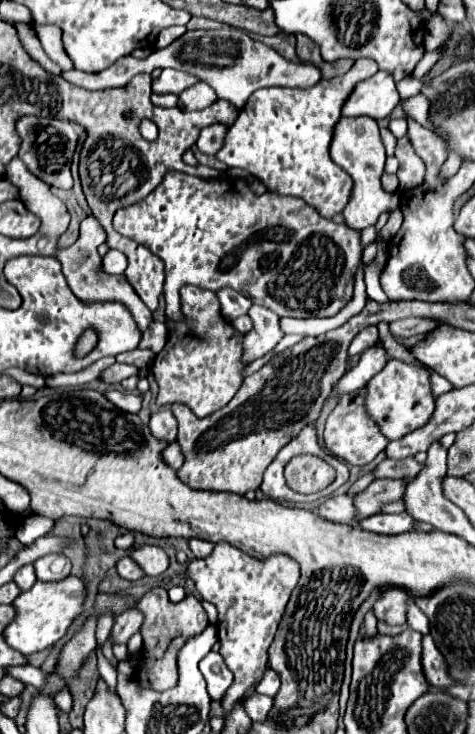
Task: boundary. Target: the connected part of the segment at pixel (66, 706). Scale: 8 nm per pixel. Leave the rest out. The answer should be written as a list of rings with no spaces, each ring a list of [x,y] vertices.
[[[62,690],[62,692],[54,694],[54,702],[56,702],[56,706],[62,708],[66,714],[72,710],[72,696],[70,696],[68,690]]]

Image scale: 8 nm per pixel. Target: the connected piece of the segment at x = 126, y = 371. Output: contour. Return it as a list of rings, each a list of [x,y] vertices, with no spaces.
[[[112,364],[108,370],[102,372],[102,380],[106,384],[116,384],[116,382],[122,382],[124,378],[128,376],[138,376],[138,368],[136,366],[130,366],[130,364]]]

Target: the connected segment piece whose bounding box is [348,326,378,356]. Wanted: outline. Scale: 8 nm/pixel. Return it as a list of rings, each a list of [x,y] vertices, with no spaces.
[[[368,326],[368,328],[360,330],[360,332],[354,336],[354,340],[352,340],[350,348],[348,348],[350,356],[354,356],[354,354],[358,354],[358,352],[364,352],[364,350],[370,348],[376,340],[378,340],[378,330],[376,330],[376,326]]]

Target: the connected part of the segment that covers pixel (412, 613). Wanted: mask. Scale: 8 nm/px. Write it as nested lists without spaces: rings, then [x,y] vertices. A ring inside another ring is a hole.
[[[408,600],[408,616],[406,616],[406,624],[412,630],[418,630],[422,634],[428,634],[428,618],[420,612],[420,608],[416,608],[414,600]]]

